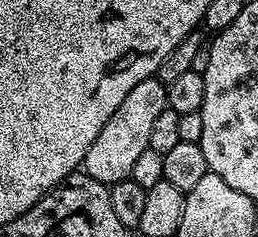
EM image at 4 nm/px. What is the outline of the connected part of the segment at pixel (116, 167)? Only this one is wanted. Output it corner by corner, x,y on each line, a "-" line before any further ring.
156,75
143,79
119,103
115,115
103,123
103,131
99,131
95,143
87,150
83,162
84,172
91,175
91,179
99,179
104,185
114,185
120,181
127,181
131,178
131,167
139,160
139,155
149,148
151,139
151,126
155,123
155,115
159,115
167,107
165,99
166,82
160,81

